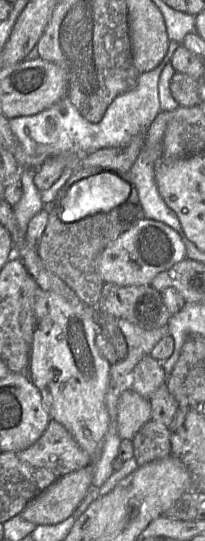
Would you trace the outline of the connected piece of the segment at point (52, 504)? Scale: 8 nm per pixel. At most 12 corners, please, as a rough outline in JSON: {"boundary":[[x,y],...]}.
{"boundary":[[90,467],[64,475],[20,513],[38,525],[71,517],[92,486]]}

